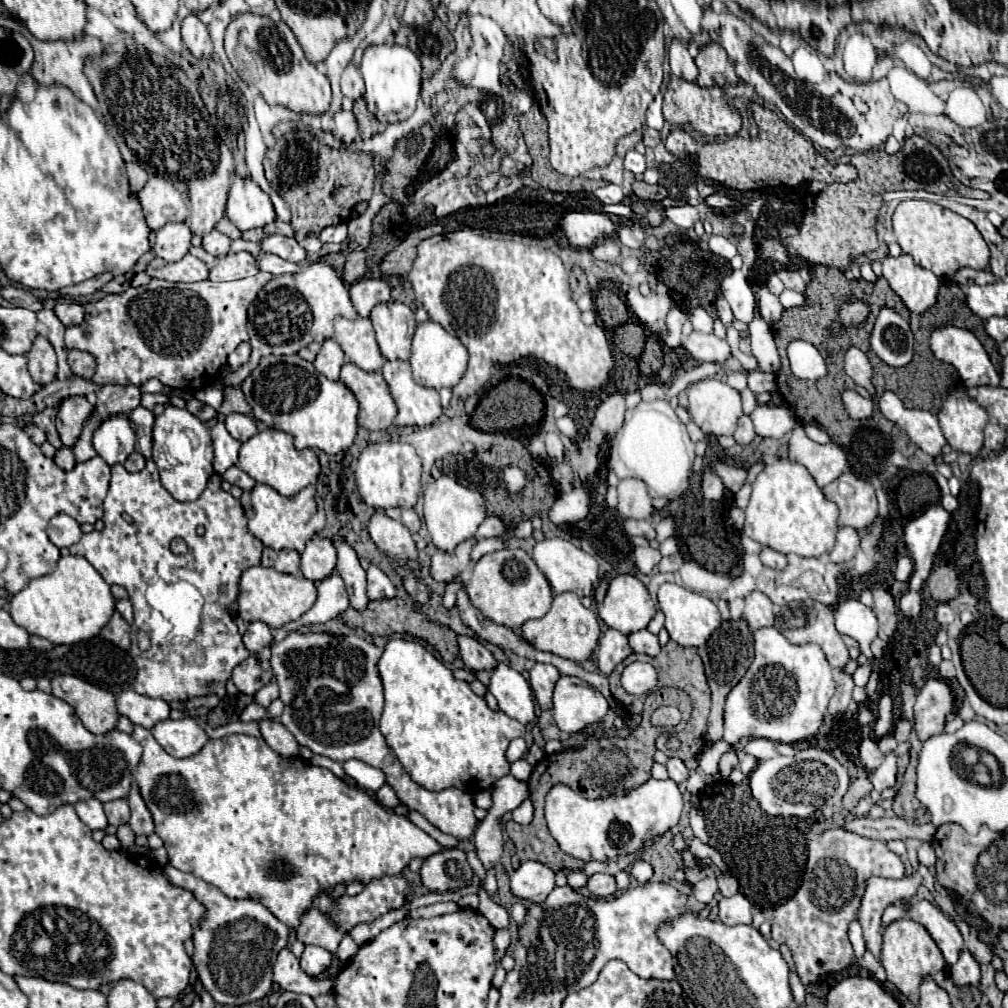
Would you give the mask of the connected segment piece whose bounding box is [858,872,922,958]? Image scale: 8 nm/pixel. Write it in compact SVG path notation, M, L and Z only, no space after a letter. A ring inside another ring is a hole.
M918 872L904 876L900 880L878 878L878 876L866 880L866 888L858 908L858 920L864 930L866 948L872 950L876 958L880 958L880 946L882 946L880 918L884 908L890 906L896 898L912 898L920 884L922 884L922 876Z

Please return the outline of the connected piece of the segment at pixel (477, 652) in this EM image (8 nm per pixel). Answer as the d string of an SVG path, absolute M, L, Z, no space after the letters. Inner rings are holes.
M458 636L458 646L460 646L460 656L462 656L462 660L464 660L464 664L466 664L468 670L478 672L478 670L490 670L490 668L494 668L496 658L476 638Z

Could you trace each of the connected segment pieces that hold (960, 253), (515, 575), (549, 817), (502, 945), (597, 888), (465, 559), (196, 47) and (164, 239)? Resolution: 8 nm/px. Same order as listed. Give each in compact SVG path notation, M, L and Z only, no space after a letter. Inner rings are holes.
M906 199L894 212L894 236L904 254L910 254L916 264L932 270L938 278L952 278L956 270L968 266L982 270L988 266L990 250L976 226L964 216L942 208L934 202Z
M498 550L482 556L466 582L466 592L472 606L476 606L484 618L506 628L520 628L526 620L542 618L552 604L552 588L546 576L538 570L534 560L524 550Z
M646 780L644 784L632 788L630 792L624 794L608 794L606 798L596 798L588 800L568 786L554 786L548 796L546 796L546 822L552 838L558 842L560 850L580 858L584 862L590 860L600 860L608 862L616 856L626 856L626 854L636 854L644 844L656 836L662 836L670 828L674 828L680 820L684 806L684 798L678 790L678 784L672 780ZM614 822L620 822L628 830L628 838L624 844L616 846L608 832Z
M496 930L494 946L496 946L496 950L498 950L498 958L500 958L500 956L504 956L506 948L510 946L510 930Z
M592 874L588 878L586 888L598 898L608 898L608 896L616 894L616 880L610 874Z
M474 538L458 544L454 552L436 552L430 562L430 574L436 582L450 582L454 576L462 574L470 562L470 550L476 544Z
M190 14L182 22L182 40L196 58L212 58L212 42L206 24L198 20L198 16Z
M184 222L166 224L156 232L154 252L158 258L166 262L178 262L184 254L188 254L192 232Z

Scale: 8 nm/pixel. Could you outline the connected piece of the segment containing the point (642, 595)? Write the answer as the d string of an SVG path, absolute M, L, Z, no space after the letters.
M620 574L610 582L598 614L608 628L628 636L648 626L656 614L656 604L636 576Z

